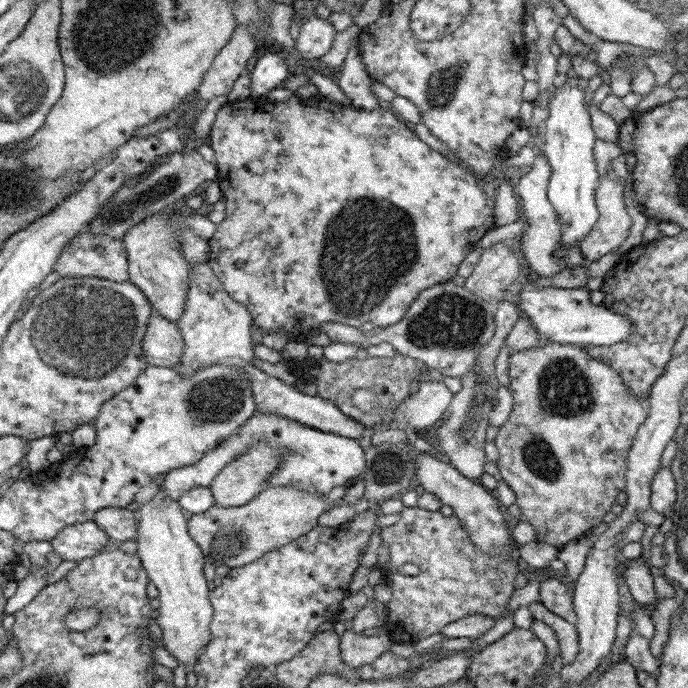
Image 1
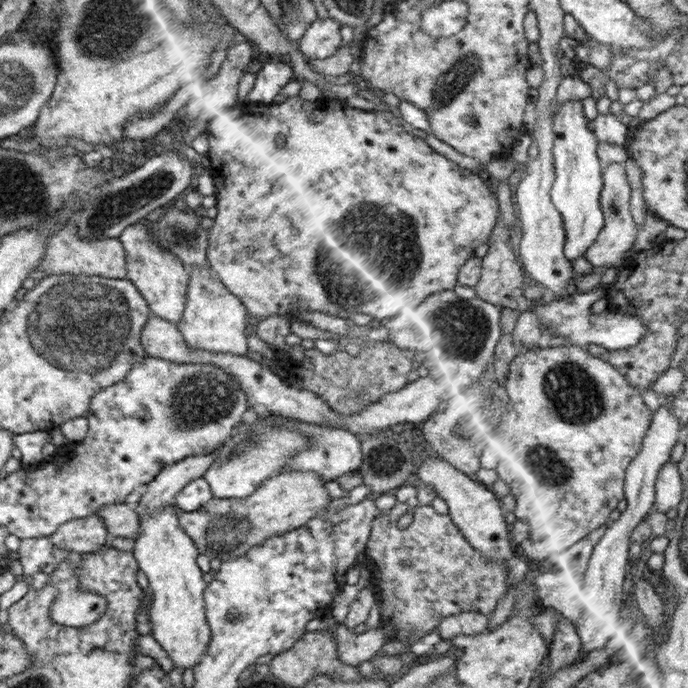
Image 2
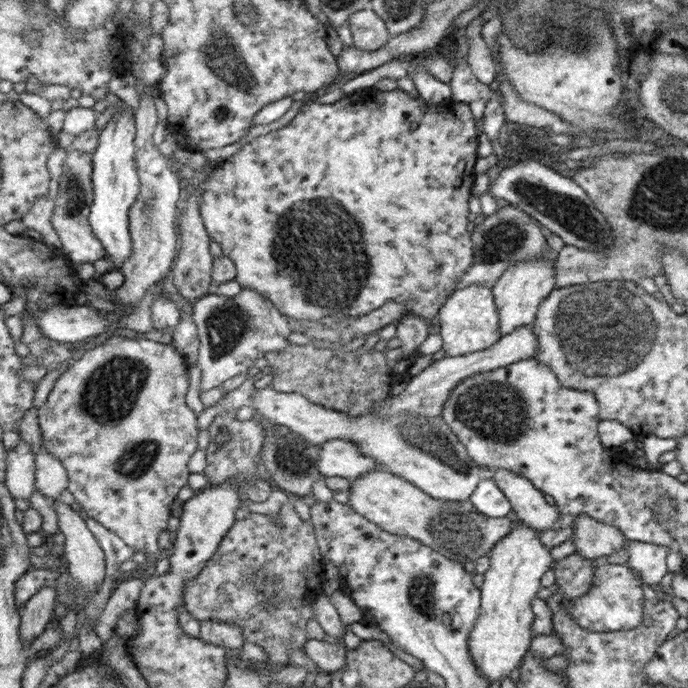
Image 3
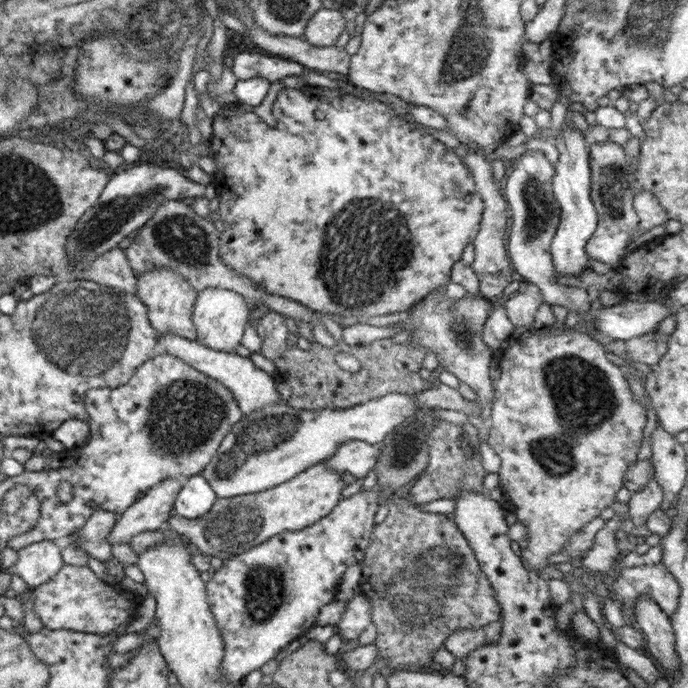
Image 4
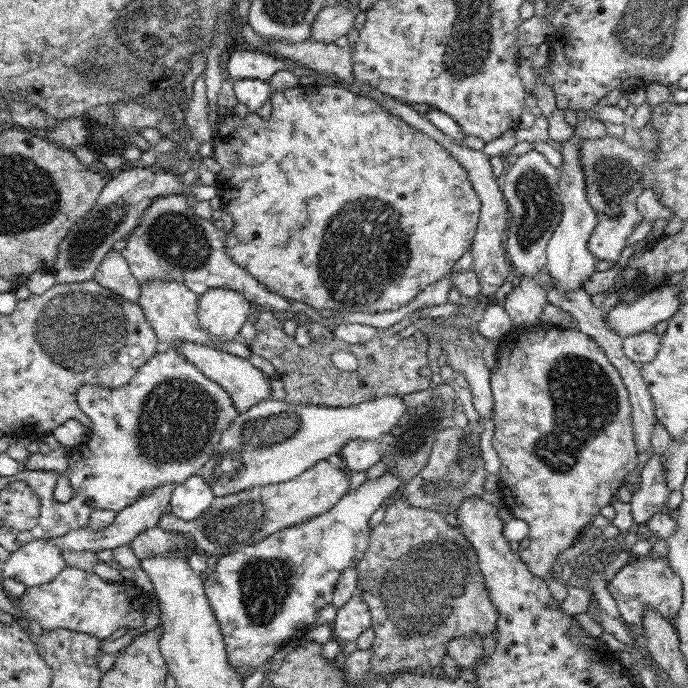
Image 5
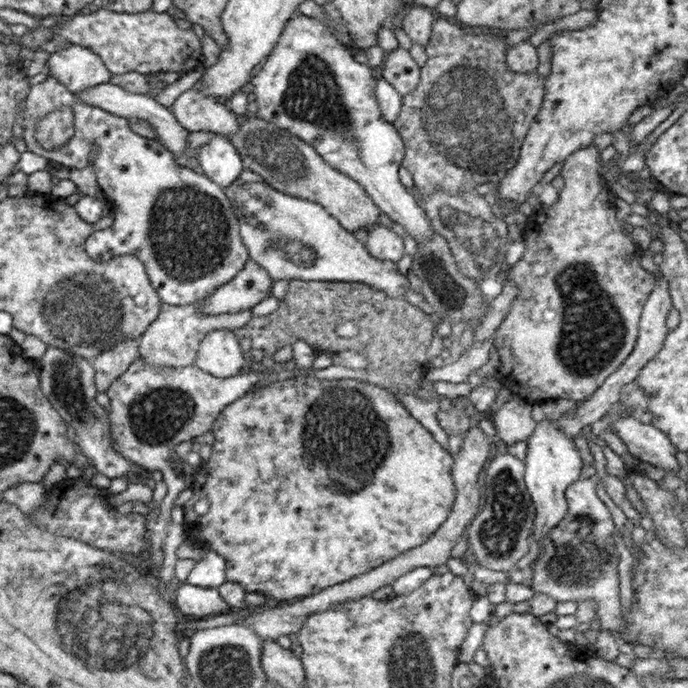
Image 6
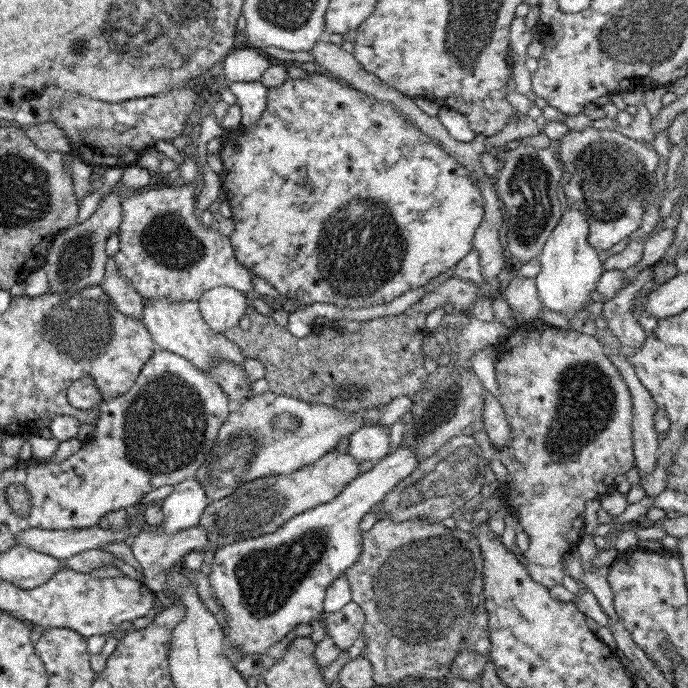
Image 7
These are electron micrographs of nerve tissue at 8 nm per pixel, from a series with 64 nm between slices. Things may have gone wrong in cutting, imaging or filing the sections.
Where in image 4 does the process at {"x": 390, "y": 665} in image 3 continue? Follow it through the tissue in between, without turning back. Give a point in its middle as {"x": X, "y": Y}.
{"x": 307, "y": 672}

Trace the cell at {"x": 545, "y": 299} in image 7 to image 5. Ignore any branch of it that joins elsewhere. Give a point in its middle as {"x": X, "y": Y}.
{"x": 566, "y": 261}

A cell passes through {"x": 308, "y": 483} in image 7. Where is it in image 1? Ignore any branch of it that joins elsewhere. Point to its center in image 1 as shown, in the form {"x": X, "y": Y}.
{"x": 234, "y": 536}

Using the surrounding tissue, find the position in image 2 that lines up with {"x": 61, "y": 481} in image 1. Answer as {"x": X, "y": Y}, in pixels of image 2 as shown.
{"x": 57, "y": 476}

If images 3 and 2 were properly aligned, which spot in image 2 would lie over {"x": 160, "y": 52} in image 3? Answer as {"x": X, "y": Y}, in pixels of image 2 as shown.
{"x": 531, "y": 57}

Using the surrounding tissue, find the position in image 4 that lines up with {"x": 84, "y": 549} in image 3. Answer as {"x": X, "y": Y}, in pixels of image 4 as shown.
{"x": 603, "y": 549}

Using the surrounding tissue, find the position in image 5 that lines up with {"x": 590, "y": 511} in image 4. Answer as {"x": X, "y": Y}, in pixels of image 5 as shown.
{"x": 590, "y": 511}

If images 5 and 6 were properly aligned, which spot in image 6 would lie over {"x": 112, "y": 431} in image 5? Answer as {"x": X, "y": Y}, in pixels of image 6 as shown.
{"x": 133, "y": 216}

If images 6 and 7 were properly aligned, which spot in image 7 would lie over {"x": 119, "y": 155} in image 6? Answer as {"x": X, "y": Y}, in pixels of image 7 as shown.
{"x": 87, "y": 488}

